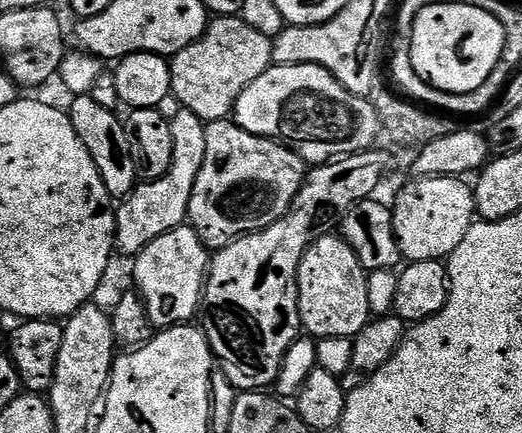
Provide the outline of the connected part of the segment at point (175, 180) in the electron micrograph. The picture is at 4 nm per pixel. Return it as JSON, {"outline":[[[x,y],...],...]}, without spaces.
{"outline":[[[184,108],[178,111],[177,115],[169,118],[171,144],[173,145],[171,168],[163,176],[159,176],[159,180],[138,184],[128,198],[116,207],[117,231],[113,233],[113,244],[118,255],[136,256],[140,250],[147,248],[147,244],[151,244],[151,240],[159,240],[159,236],[186,225],[191,204],[191,192],[195,188],[195,180],[199,180],[199,168],[203,168],[203,156],[207,156],[207,132],[205,131],[207,123],[199,116],[195,116],[195,112]]]}

